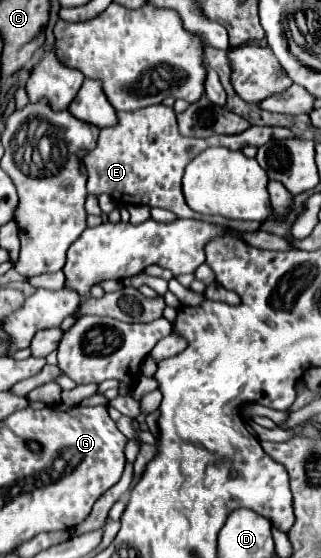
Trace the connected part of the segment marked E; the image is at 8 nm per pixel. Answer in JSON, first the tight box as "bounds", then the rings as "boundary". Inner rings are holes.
{"bounds":[84,104,296,232],"boundary":[[[156,104],[134,112],[116,112],[118,122],[100,130],[98,146],[84,156],[84,166],[88,170],[88,192],[90,194],[110,194],[122,204],[148,204],[174,212],[178,218],[200,218],[210,224],[224,228],[234,228],[240,232],[260,230],[258,222],[226,220],[218,216],[202,216],[188,208],[182,194],[182,176],[186,164],[196,158],[202,150],[210,146],[226,146],[230,150],[242,150],[246,146],[260,148],[270,140],[296,138],[290,128],[282,126],[250,126],[242,134],[234,136],[210,136],[210,138],[186,138],[178,132],[176,114],[172,108]]]}

